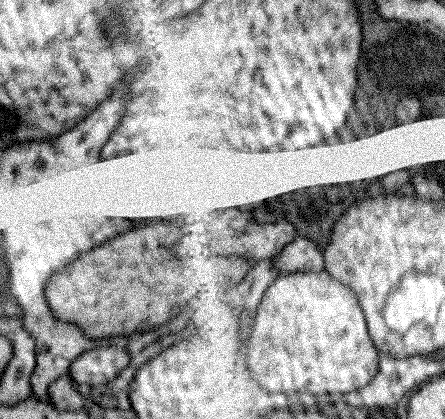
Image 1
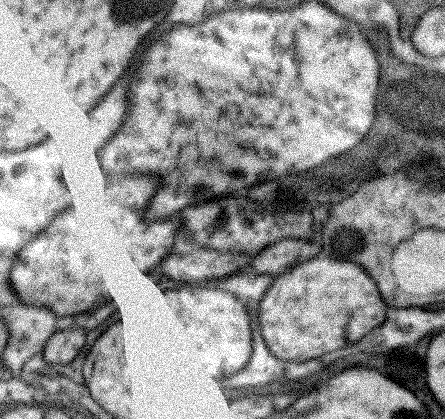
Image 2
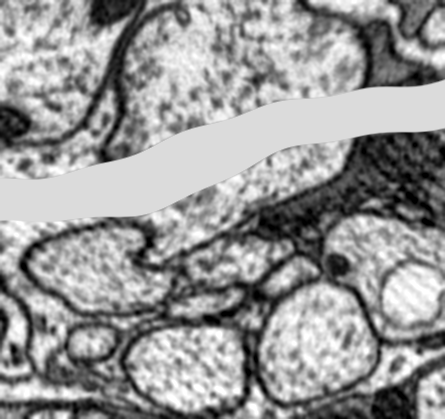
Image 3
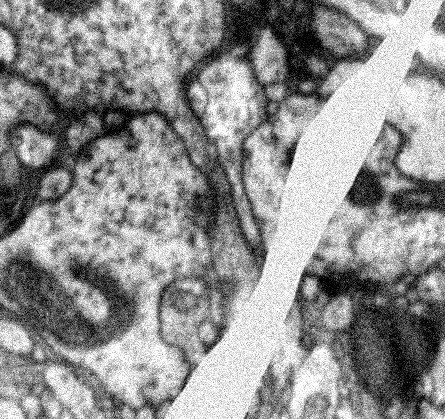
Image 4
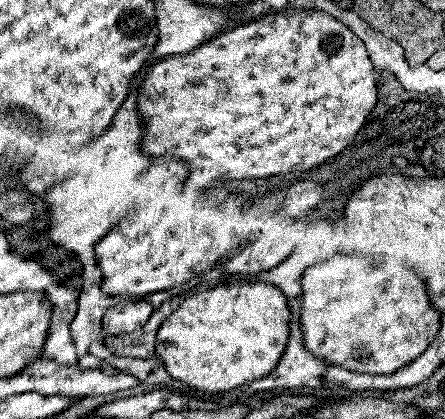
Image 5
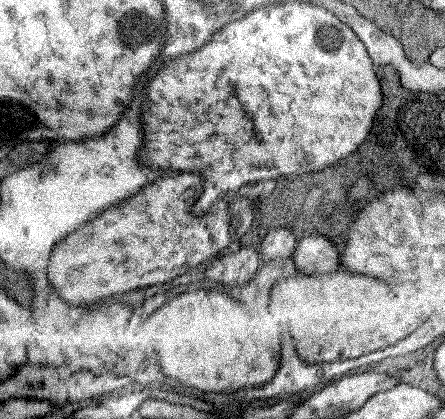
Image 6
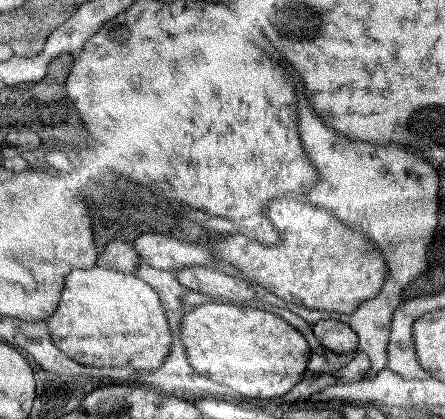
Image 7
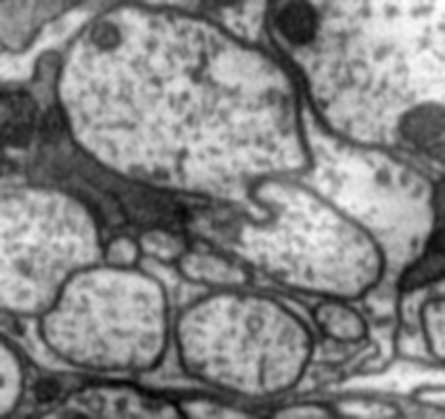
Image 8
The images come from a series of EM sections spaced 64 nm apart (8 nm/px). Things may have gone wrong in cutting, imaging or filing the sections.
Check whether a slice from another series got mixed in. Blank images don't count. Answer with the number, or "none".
4

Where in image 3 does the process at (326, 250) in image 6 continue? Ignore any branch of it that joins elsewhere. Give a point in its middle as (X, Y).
(303, 267)

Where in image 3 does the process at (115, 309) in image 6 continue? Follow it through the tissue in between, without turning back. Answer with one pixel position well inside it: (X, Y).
(92, 343)

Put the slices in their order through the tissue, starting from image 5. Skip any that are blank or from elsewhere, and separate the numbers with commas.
5, 6, 8, 7, 1, 3, 2

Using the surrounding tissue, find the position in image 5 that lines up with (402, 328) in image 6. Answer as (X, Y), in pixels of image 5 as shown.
(403, 350)

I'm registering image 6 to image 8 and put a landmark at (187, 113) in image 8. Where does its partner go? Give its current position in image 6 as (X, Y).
(256, 105)

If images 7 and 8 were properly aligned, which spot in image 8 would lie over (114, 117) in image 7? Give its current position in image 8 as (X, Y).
(97, 123)

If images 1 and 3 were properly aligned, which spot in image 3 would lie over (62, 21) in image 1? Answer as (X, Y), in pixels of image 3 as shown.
(76, 10)

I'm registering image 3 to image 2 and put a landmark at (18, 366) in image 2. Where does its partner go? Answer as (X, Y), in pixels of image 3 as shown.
(38, 364)

